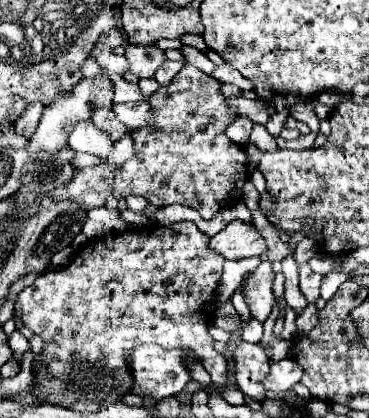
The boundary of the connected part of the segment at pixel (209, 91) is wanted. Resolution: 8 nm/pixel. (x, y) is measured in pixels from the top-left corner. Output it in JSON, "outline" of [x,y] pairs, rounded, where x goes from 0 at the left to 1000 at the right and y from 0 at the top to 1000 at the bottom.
{"outline":[[[493,158],[488,177],[472,187],[461,206],[434,211],[407,230],[412,273],[423,282],[423,306],[390,301],[358,316],[363,359],[369,368],[336,388],[309,421],[309,469],[325,478],[347,464],[390,469],[417,493],[455,493],[455,488],[507,488],[528,498],[558,526],[575,522],[596,500],[626,481],[629,469],[656,464],[656,445],[672,426],[672,378],[656,349],[629,340],[607,311],[640,282],[640,258],[629,258],[607,225],[596,220],[602,196],[580,182],[553,177],[526,158]]]}

